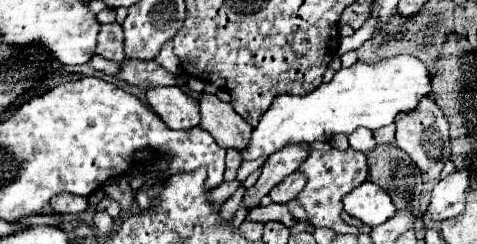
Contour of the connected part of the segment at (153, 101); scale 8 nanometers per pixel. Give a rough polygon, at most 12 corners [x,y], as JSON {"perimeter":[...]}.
{"perimeter":[[177,85],[147,89],[171,129],[199,125],[197,101]]}

